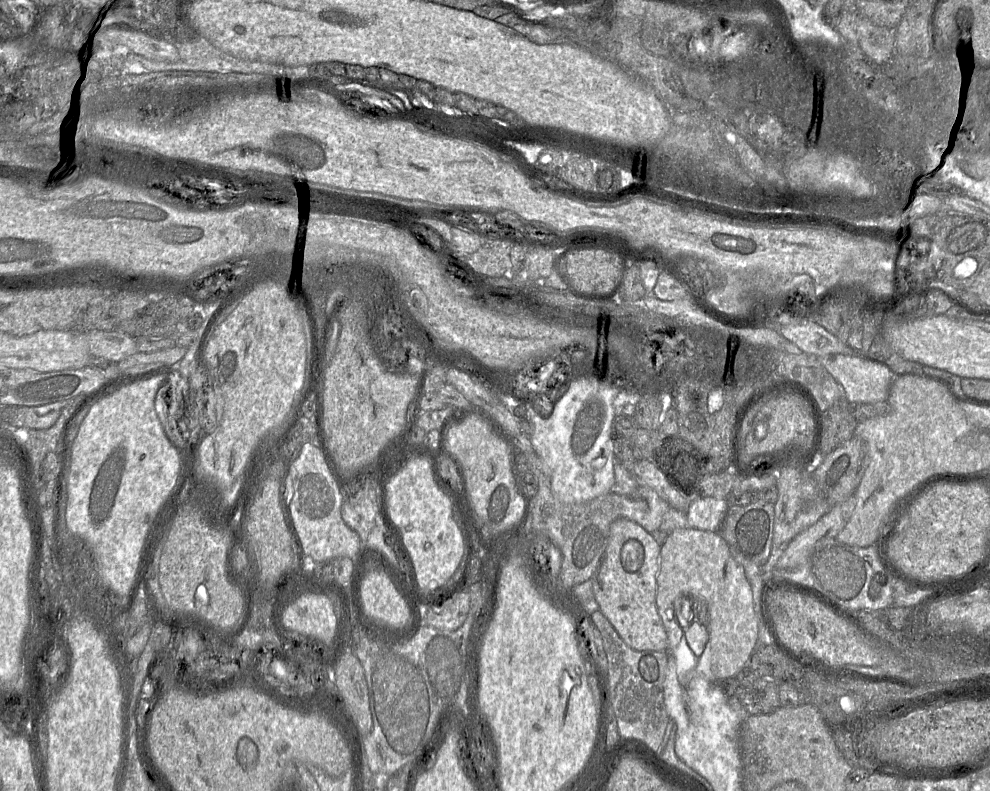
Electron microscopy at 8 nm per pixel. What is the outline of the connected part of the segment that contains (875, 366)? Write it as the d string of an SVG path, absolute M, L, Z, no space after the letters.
M835 354L817 357L841 386L845 399L851 405L887 401L895 375L885 364L870 360L862 355Z

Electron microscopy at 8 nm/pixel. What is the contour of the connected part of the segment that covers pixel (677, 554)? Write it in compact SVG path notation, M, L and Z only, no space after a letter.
M694 528L676 529L672 531L660 550L659 571L657 574L656 606L668 637L667 650L676 661L677 674L689 673L698 662L683 628L678 621L675 602L679 597L687 597L685 601L693 610L692 624L705 624L709 634L711 648L711 671L717 681L735 677L745 666L757 649L758 618L754 611L751 586L745 576L742 565L737 563L731 554L727 542L718 532L704 531Z

